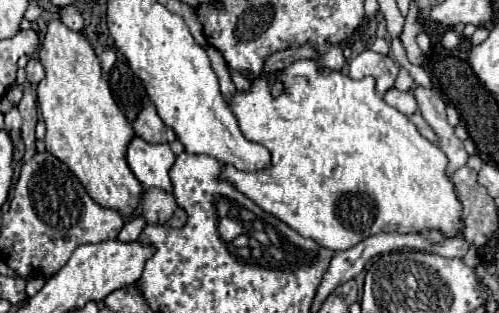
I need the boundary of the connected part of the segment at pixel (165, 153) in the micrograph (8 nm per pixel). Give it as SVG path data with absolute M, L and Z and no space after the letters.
M136 136L128 146L128 164L144 188L160 188L172 192L168 172L174 160L174 152L168 144L146 144Z

